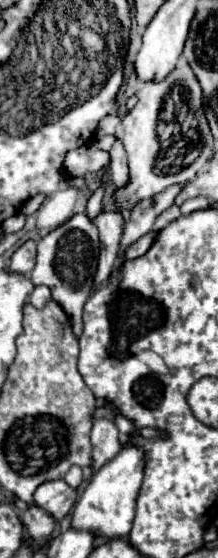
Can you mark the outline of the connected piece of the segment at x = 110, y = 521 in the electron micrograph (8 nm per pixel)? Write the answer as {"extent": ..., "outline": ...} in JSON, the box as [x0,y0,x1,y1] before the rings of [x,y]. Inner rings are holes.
{"extent":[72,446,144,538],"outline":[[[124,446],[120,454],[102,466],[82,496],[78,498],[74,512],[72,512],[72,530],[78,532],[94,532],[94,536],[104,536],[104,538],[126,538],[132,520],[134,520],[134,510],[136,510],[136,496],[138,488],[142,484],[142,470],[144,470],[144,452],[134,448],[134,446]]]}

